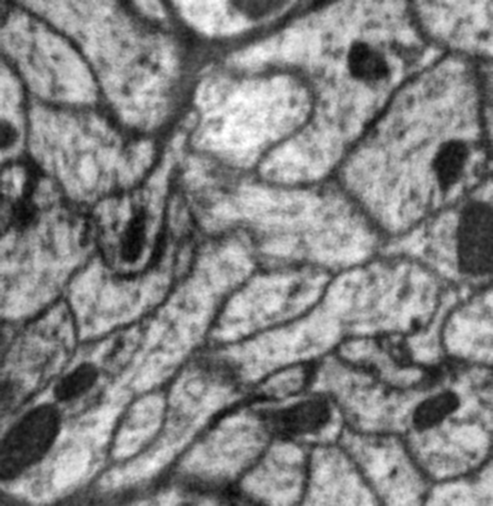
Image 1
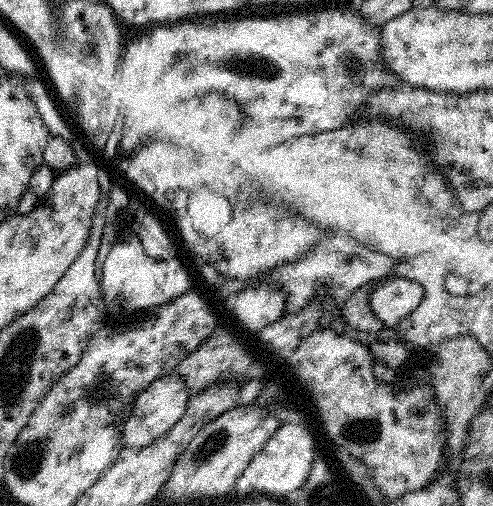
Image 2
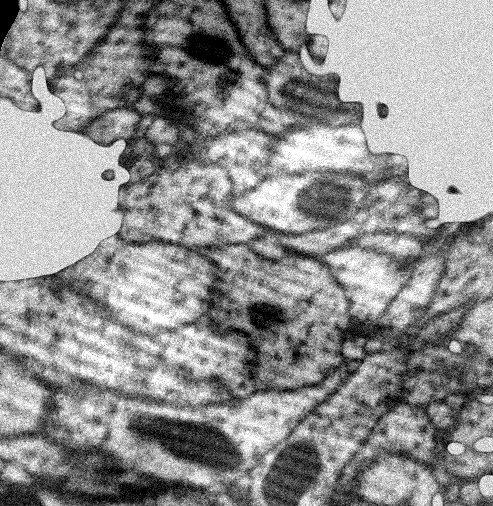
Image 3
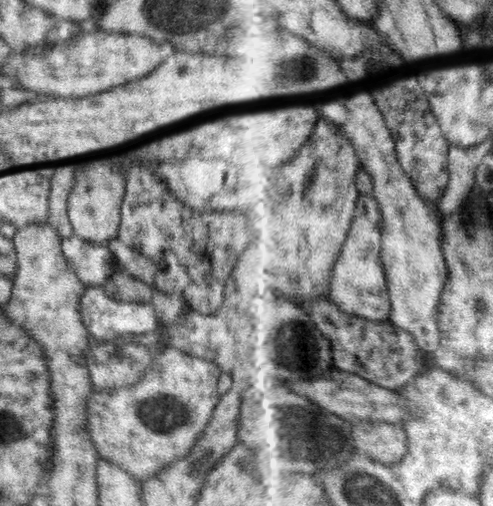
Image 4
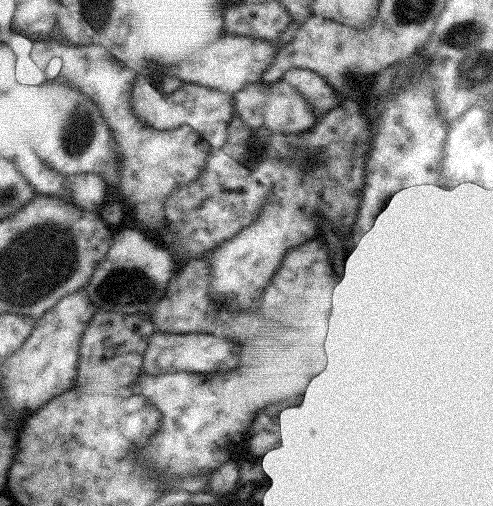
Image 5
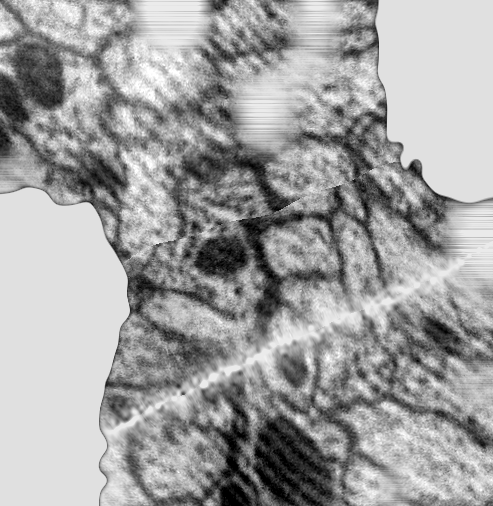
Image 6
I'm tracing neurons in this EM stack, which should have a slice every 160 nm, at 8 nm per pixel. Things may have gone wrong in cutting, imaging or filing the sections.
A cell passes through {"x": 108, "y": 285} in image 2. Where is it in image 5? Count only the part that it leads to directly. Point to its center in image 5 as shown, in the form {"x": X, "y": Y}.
{"x": 165, "y": 352}

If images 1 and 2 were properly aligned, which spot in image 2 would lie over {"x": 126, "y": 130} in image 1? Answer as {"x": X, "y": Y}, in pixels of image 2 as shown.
{"x": 117, "y": 155}

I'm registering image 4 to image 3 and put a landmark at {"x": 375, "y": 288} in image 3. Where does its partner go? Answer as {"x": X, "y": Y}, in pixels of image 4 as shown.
{"x": 374, "y": 268}

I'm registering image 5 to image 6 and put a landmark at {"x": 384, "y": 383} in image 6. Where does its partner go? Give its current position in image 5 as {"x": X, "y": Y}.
{"x": 83, "y": 374}

